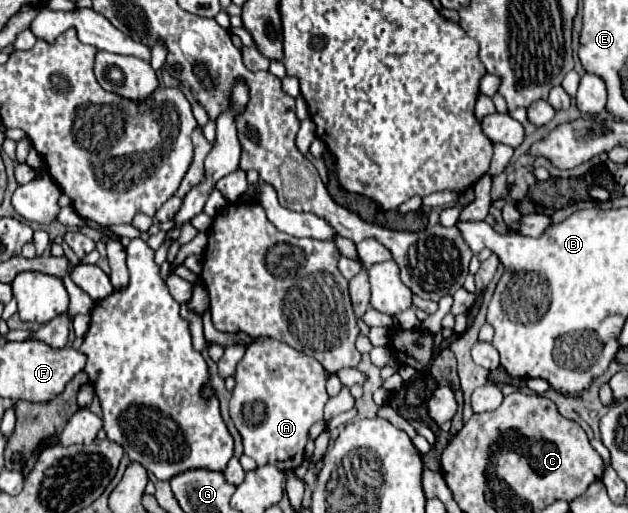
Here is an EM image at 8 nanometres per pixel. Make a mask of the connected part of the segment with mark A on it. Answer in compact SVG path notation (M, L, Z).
M267 338L267 340L255 340L247 346L243 360L237 364L235 380L237 386L229 402L229 412L231 420L235 422L235 428L243 438L245 454L253 458L257 466L275 462L275 466L283 472L301 466L305 456L305 444L309 440L309 428L323 418L323 406L329 400L325 392L325 380L327 380L325 368L313 356L297 352L295 348L279 340Z

